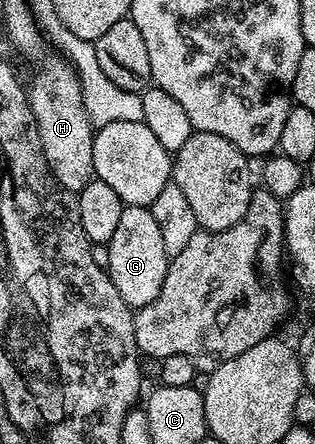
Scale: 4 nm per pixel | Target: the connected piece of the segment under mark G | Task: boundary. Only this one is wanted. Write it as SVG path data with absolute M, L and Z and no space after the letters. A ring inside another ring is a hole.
M123 205L120 212L120 224L112 240L105 243L108 252L108 273L116 292L124 299L124 304L132 308L147 306L160 296L168 259L164 252L164 239L160 237L160 227L156 225L156 216L148 206Z

